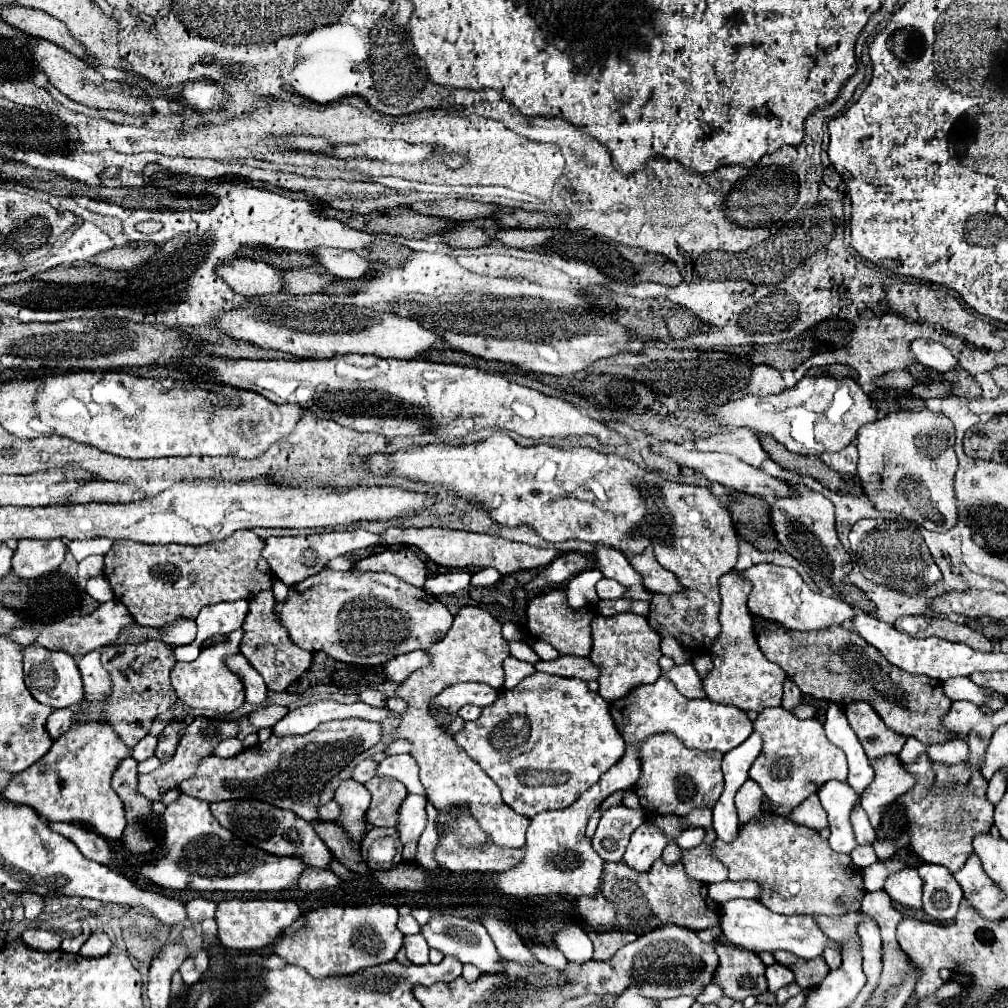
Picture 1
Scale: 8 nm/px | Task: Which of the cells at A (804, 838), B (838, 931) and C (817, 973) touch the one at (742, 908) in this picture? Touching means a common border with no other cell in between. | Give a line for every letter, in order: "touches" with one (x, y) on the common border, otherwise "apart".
A: touches (780, 912)
B: touches (821, 930)
C: touches (796, 954)

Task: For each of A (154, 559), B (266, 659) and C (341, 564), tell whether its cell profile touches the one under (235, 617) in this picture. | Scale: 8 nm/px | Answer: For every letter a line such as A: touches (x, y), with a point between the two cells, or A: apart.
A: touches (220, 602)
B: touches (245, 615)
C: apart

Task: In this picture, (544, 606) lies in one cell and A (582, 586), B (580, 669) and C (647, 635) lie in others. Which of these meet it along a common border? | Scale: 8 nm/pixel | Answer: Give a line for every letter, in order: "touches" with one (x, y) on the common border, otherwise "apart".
A: touches (572, 606)
B: touches (574, 655)
C: touches (591, 635)

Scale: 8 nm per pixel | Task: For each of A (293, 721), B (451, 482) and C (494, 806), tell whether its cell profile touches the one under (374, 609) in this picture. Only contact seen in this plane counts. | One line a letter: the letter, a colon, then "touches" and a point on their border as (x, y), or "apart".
A: apart
B: apart
C: touches (442, 634)

